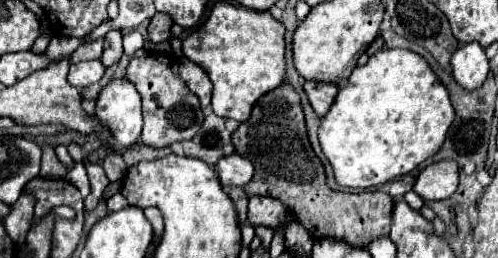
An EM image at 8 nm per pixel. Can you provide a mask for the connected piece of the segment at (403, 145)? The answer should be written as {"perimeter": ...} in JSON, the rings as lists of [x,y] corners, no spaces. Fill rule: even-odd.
{"perimeter":[[[382,49],[374,53],[366,65],[356,67],[348,77],[348,83],[338,89],[328,115],[322,117],[318,139],[322,153],[332,165],[336,183],[340,187],[368,189],[402,177],[432,157],[436,149],[442,147],[452,121],[454,109],[450,105],[448,91],[432,73],[428,63],[420,55],[406,49]]]}

